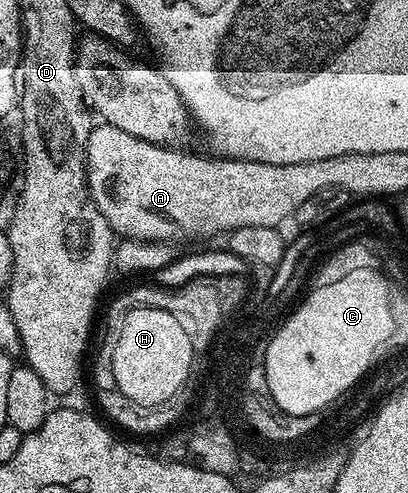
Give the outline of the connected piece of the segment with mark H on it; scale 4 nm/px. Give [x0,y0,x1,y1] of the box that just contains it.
[112,310,192,407]

